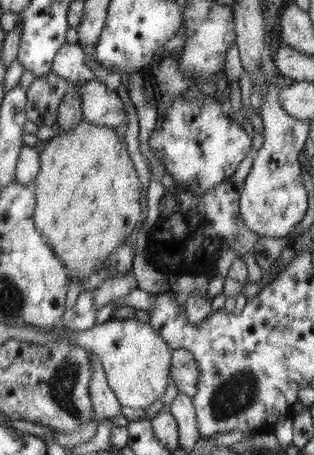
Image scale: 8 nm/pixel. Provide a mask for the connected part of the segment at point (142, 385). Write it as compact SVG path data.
M113 317L103 323L94 324L91 329L85 331L73 331L65 326L38 330L59 334L61 338L71 338L76 345L85 347L94 354L102 363L110 387L123 407L133 407L143 412L151 403L163 397L167 389L171 365L169 359L171 353L174 353L173 347L147 322L141 322L134 317L124 320Z

